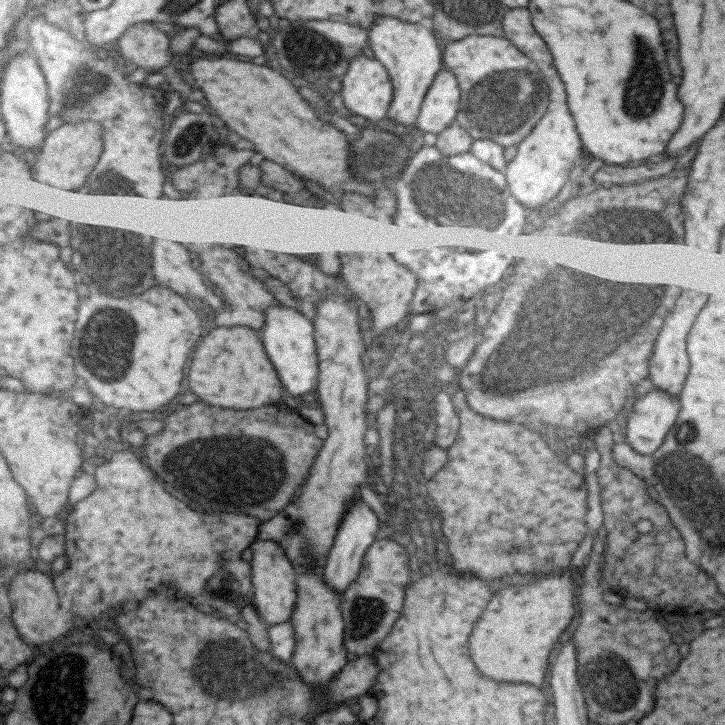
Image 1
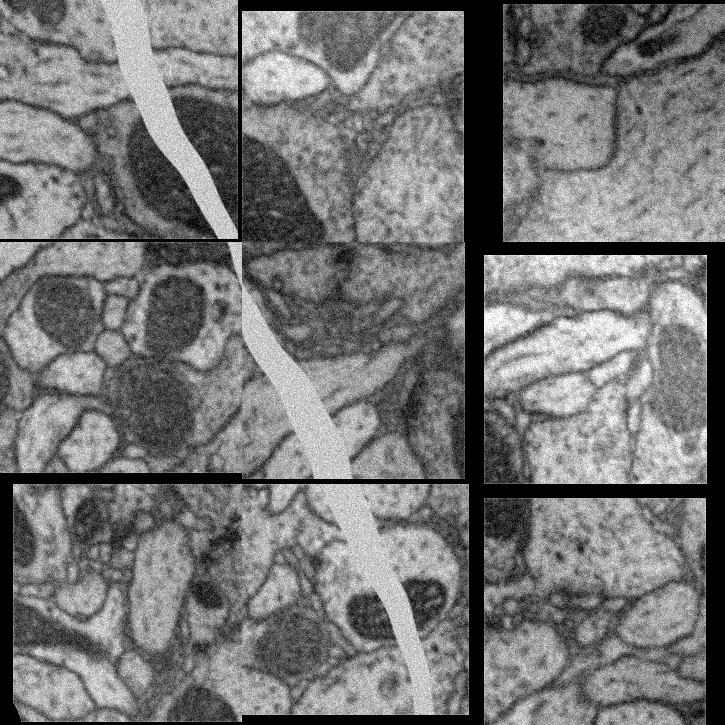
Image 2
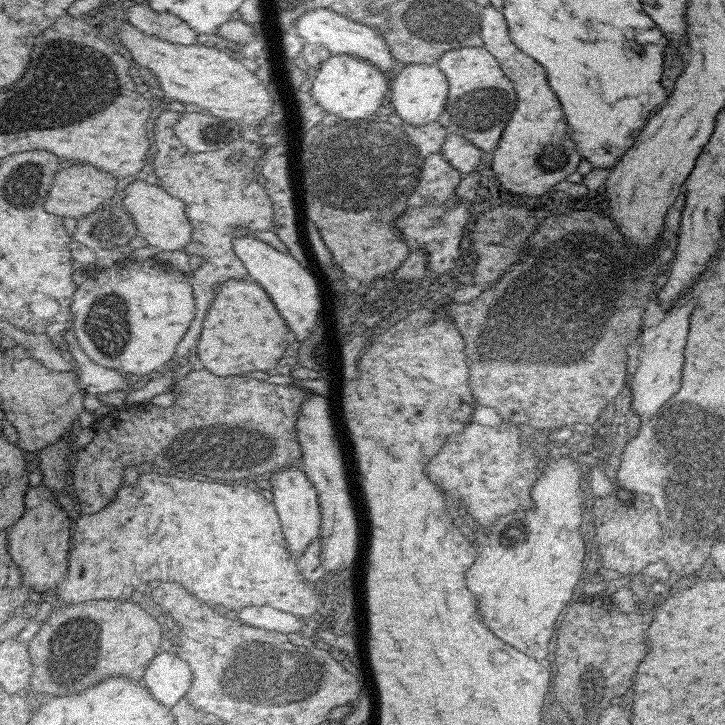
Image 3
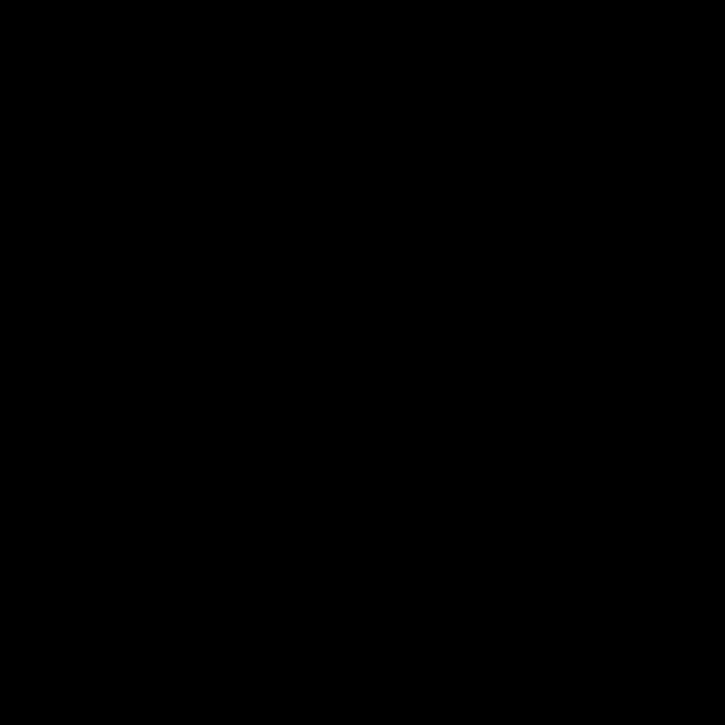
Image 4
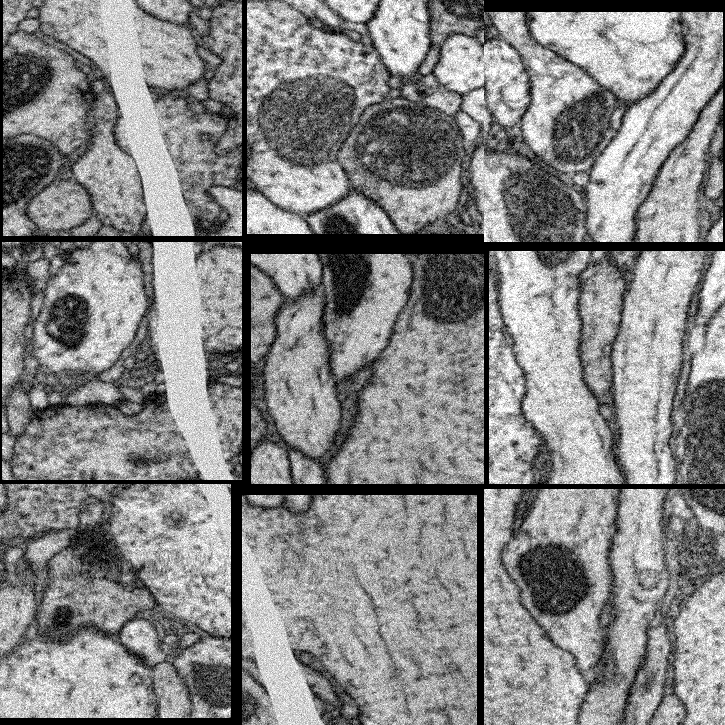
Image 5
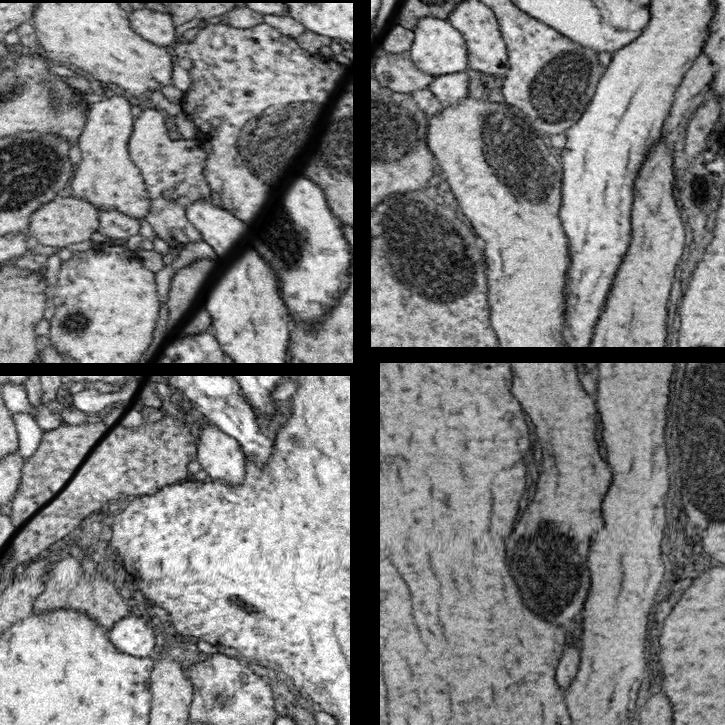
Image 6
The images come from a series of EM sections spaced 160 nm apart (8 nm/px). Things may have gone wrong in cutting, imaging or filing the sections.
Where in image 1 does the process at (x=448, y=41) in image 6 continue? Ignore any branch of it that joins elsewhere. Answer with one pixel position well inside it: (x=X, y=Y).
(x=438, y=109)

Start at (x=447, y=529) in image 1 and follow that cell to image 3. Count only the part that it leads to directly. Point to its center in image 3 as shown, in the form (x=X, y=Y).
(x=482, y=464)

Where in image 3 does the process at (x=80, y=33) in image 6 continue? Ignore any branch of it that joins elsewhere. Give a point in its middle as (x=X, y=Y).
(x=201, y=76)

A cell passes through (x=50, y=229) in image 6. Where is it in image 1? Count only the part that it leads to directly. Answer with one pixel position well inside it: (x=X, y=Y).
(x=72, y=152)

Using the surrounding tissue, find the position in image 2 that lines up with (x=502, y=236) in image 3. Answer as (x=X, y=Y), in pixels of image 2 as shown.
(x=180, y=251)

